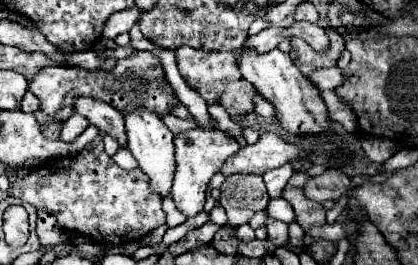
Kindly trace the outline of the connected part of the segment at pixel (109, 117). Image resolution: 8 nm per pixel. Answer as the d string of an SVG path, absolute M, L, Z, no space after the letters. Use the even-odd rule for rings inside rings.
M76 100L76 112L86 116L98 130L110 134L114 140L118 140L120 148L128 148L126 128L124 128L124 116L114 110L112 106L96 100Z

